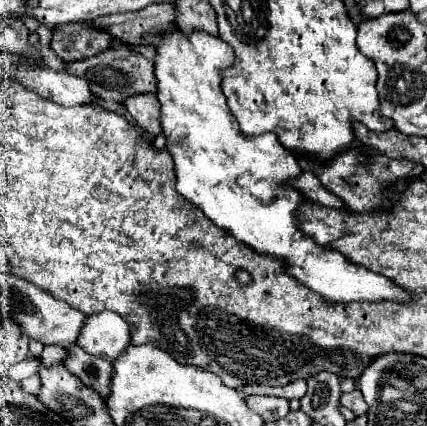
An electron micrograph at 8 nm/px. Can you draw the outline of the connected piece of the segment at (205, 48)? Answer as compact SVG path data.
M196 32L190 36L184 34L168 34L156 48L158 56L156 64L156 80L158 80L158 94L156 98L162 104L162 128L166 136L166 150L174 158L176 170L176 190L196 204L216 226L230 232L240 244L252 246L258 254L272 256L280 260L286 268L286 274L294 276L298 282L320 294L328 304L342 304L352 300L376 302L376 300L392 300L392 302L406 302L410 300L408 292L400 286L394 286L390 278L376 274L364 266L348 262L338 250L332 246L322 246L310 236L300 230L298 208L306 200L300 190L296 190L290 182L302 174L300 164L294 154L280 146L276 134L262 134L262 136L244 136L236 118L232 116L226 96L222 92L222 72L234 66L234 50L220 38L210 36L206 32Z

